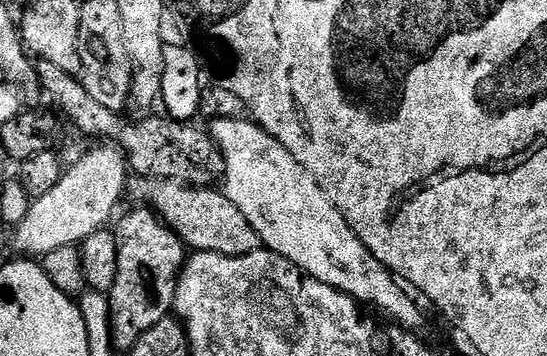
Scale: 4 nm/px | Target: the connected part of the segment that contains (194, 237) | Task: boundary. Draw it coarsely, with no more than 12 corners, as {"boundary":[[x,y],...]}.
{"boundary":[[136,176],[130,194],[185,247],[242,256],[261,249],[219,189]]}

